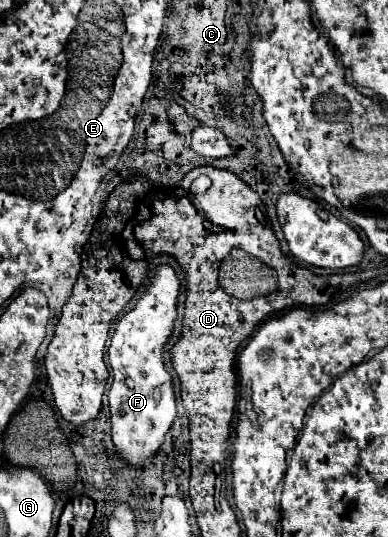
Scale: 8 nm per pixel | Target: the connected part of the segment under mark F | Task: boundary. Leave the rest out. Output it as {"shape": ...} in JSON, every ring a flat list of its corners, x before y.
{"shape":[[159,264,157,272,135,304,119,322,109,346,109,366,113,383,109,390,111,408,111,434,123,460,133,466,141,466,147,458,159,452,163,436,169,432,175,416,175,390,173,378,163,362,163,346,173,334,177,318,179,278,169,264]]}

